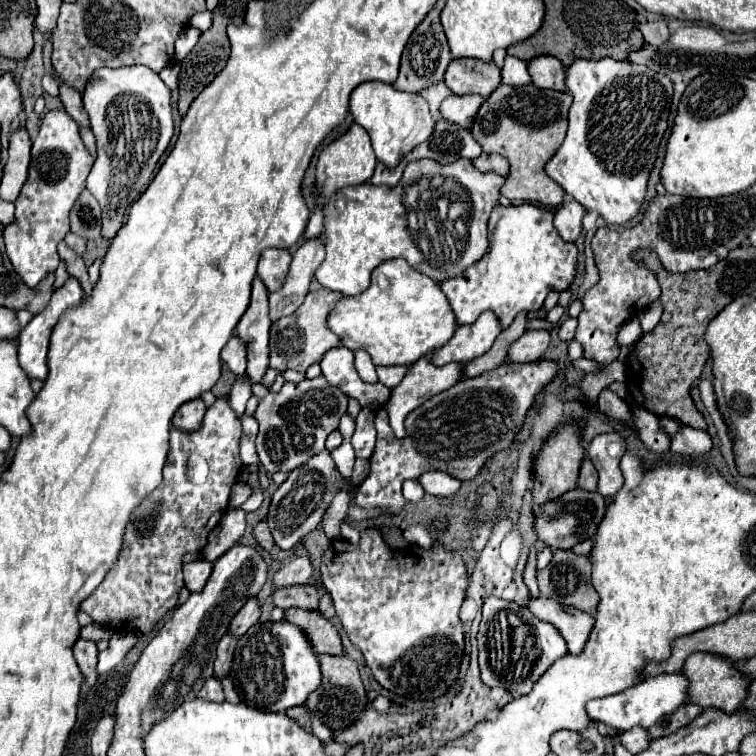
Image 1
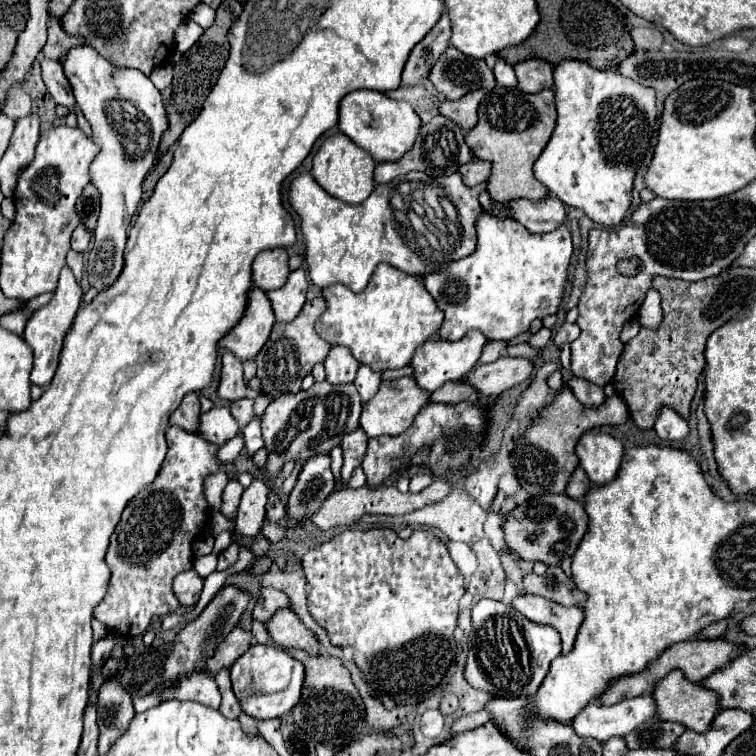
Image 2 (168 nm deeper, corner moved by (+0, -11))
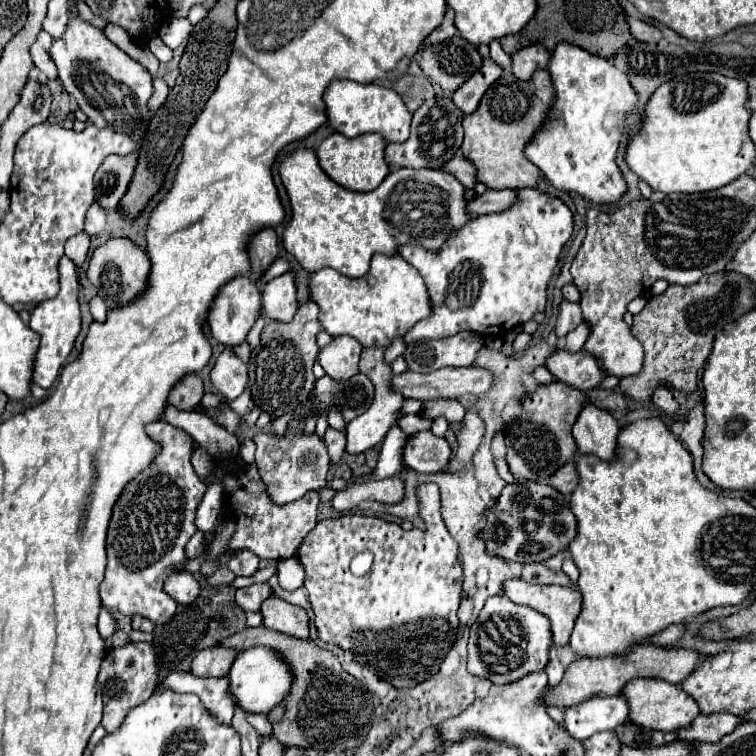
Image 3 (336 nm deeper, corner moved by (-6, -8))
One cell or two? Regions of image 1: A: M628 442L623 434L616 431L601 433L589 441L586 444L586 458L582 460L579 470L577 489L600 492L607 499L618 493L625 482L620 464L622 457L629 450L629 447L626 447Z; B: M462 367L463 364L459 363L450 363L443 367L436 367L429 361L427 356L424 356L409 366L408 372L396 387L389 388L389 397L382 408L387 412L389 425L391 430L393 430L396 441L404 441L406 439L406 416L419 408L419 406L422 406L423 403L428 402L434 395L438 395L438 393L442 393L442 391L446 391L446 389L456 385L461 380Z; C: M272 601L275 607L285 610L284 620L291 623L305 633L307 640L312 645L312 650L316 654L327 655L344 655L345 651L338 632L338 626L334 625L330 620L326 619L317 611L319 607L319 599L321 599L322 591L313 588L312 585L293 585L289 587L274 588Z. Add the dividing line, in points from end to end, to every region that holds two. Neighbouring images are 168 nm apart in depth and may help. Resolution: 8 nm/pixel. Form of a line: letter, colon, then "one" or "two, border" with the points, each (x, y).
A: two, border (586, 457), (597, 473), (597, 490)
B: one
C: two, border (285, 610), (290, 606), (316, 610)

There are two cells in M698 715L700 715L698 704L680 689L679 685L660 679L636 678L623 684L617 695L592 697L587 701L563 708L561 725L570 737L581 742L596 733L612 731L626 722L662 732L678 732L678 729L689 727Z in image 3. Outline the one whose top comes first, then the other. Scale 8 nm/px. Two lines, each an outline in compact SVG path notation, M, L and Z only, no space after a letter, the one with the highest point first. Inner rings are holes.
M636 678L623 684L619 690L621 697L629 704L629 717L627 722L635 725L656 729L662 732L671 732L689 727L700 715L696 701L690 697L679 685L661 681L660 679Z
M618 692L611 697L592 697L563 708L561 725L570 737L581 742L596 733L612 731L626 724L628 717L629 704Z

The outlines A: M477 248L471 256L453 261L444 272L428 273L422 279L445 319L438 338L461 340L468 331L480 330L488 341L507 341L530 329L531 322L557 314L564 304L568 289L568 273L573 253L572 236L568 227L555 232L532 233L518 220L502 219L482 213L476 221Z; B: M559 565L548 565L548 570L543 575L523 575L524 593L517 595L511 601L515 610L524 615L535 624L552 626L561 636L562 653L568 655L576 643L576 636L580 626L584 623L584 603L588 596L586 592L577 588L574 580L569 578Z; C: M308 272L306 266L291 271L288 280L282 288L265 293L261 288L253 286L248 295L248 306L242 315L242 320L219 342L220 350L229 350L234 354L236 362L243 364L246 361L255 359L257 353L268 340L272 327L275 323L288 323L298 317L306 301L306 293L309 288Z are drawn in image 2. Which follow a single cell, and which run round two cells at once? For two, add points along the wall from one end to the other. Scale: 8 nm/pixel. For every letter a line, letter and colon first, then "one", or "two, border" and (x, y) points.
A: one
B: two, border (524, 593), (540, 595), (561, 605), (582, 607)
C: two, border (267, 293), (271, 308), (275, 322)

